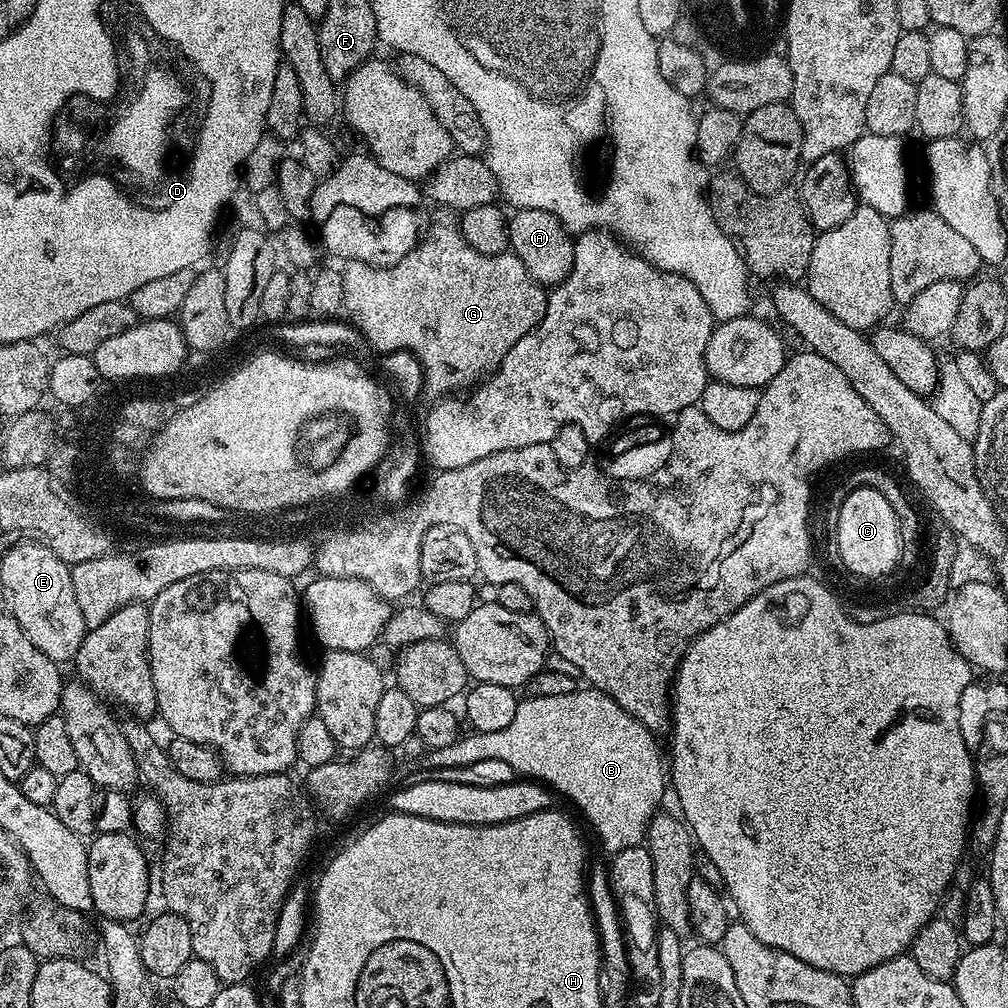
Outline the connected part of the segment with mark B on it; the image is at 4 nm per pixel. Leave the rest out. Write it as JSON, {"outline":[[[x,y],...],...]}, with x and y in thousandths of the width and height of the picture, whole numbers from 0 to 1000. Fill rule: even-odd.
{"outline":[[[586,681],[578,682],[573,684],[572,687],[548,687],[545,690],[528,690],[525,694],[517,693],[510,704],[510,713],[502,720],[498,720],[498,724],[465,725],[465,730],[464,727],[457,729],[456,733],[446,736],[446,740],[422,745],[419,750],[419,754],[422,754],[420,757],[426,762],[438,762],[466,760],[467,757],[479,756],[483,753],[502,756],[517,771],[527,772],[529,775],[543,780],[549,787],[555,788],[557,786],[562,793],[568,794],[575,801],[576,808],[587,816],[592,831],[599,836],[599,841],[603,844],[603,847],[610,847],[622,841],[638,838],[643,828],[643,816],[656,801],[655,793],[659,790],[659,782],[661,786],[661,758],[660,755],[659,758],[655,755],[655,742],[651,739],[652,731],[645,724],[641,724],[641,720],[637,720],[637,716],[633,716],[633,712],[621,708],[621,704],[617,704],[617,700],[613,700],[613,696],[605,693],[600,687],[593,687]]]}

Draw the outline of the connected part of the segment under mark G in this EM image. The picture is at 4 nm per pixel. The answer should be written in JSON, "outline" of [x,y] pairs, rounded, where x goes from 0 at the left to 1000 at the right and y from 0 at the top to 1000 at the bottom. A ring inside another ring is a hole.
{"outline":[[[451,221],[429,222],[426,226],[424,223],[412,244],[399,257],[383,266],[352,260],[342,261],[340,265],[337,270],[339,296],[348,323],[359,337],[361,332],[362,339],[374,345],[377,351],[407,350],[417,361],[420,390],[431,397],[455,390],[452,389],[455,385],[467,386],[491,369],[510,339],[534,323],[544,303],[544,290],[526,276],[508,249],[489,254],[474,252],[474,248],[458,236]]]}

